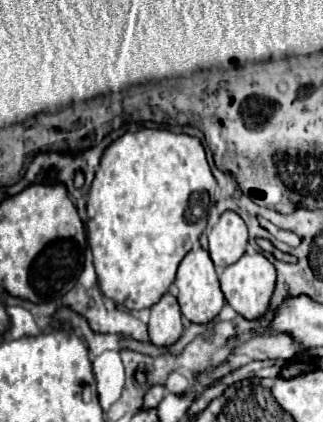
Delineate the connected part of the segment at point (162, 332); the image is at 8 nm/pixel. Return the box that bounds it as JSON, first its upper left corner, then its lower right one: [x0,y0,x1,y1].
[149,294,183,346]

